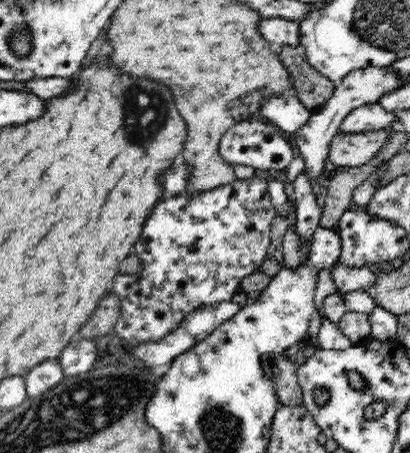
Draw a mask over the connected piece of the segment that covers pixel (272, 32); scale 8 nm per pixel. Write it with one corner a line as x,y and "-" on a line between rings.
278,16
264,18
258,24
258,32
268,40
274,52
278,52
284,44
299,48
300,37
298,37
298,21
296,20

